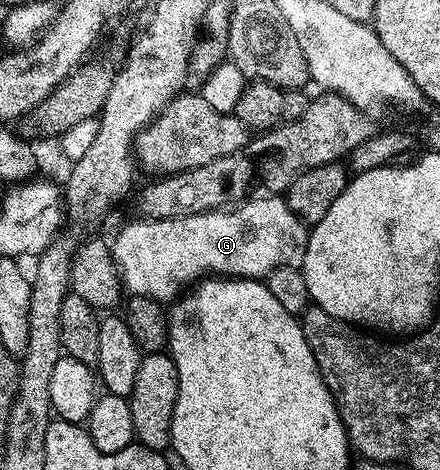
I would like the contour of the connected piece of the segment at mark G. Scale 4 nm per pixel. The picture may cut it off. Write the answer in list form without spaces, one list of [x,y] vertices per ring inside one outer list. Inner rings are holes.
[[[259,194],[213,212],[168,220],[135,218],[116,234],[109,247],[122,287],[131,296],[151,296],[167,302],[176,295],[175,287],[182,280],[194,281],[212,274],[245,280],[265,278],[274,268],[298,261],[307,249],[308,235],[308,225],[289,210],[282,195]]]

